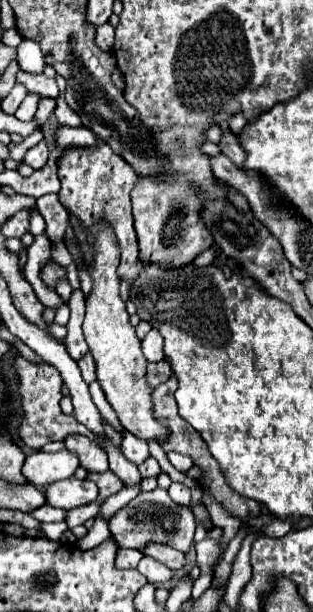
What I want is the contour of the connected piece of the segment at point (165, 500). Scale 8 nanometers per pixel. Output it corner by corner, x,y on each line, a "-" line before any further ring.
156,487
154,491
140,493
136,499
132,499
128,505
124,505
120,511
116,511
110,517
110,533
118,541
120,547
132,547
142,551
146,543
162,543
170,545
182,553
186,553
192,545
194,539
194,527
196,519
190,511
190,507
180,507
176,505
166,489

